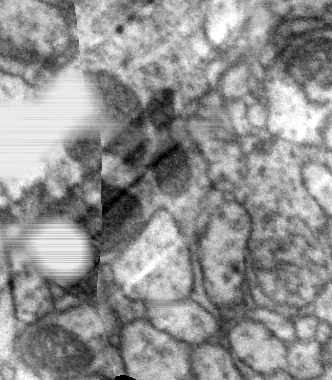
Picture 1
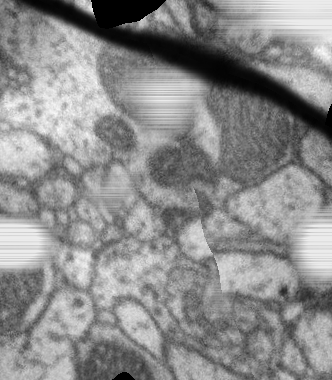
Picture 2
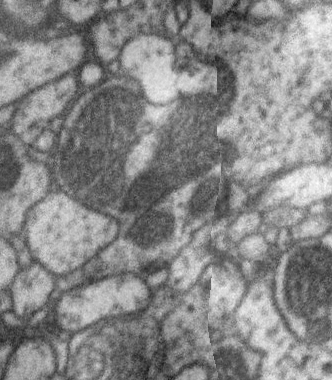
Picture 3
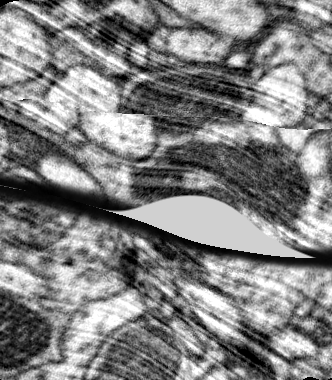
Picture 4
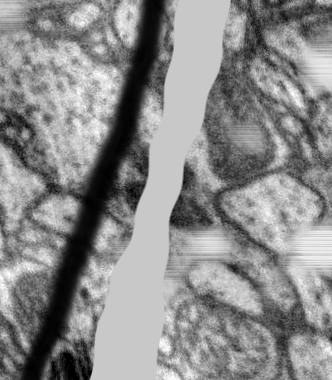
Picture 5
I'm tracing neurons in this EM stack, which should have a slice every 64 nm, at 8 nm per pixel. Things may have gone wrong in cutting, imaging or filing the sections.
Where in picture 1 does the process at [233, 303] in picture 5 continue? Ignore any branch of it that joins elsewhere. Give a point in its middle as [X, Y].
[223, 246]

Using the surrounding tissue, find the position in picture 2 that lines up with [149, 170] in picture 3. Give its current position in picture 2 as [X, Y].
[200, 146]

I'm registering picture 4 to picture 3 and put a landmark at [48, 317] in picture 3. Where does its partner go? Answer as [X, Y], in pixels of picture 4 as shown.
[38, 133]

